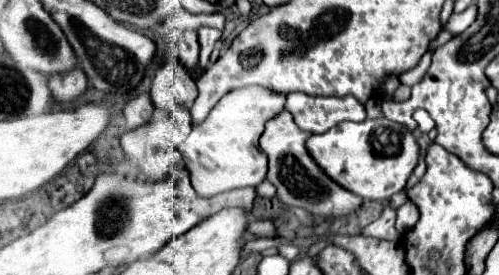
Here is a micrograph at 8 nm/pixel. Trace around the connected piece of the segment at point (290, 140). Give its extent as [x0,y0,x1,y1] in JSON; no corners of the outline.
[259,111,361,215]

